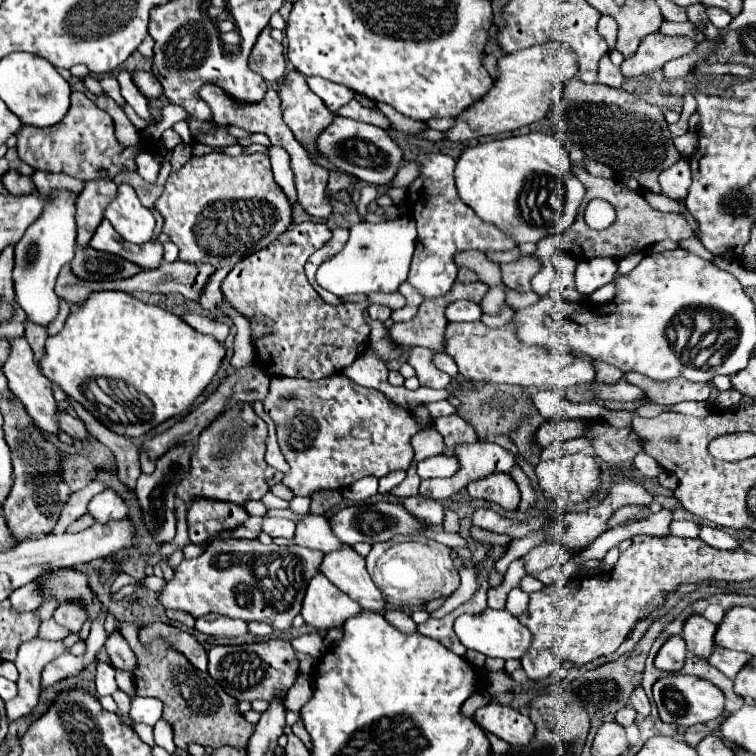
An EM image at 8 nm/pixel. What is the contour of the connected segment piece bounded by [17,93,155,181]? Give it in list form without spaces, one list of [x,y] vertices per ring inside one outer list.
[[[83,93],[71,95],[71,107],[57,125],[49,129],[23,127],[17,141],[19,157],[33,169],[49,173],[65,173],[81,181],[93,181],[99,177],[101,171],[105,171],[105,177],[109,179],[113,179],[121,171],[135,171],[137,169],[135,155],[141,151],[153,153],[155,145],[147,143],[145,139],[139,139],[135,145],[121,147],[115,137],[113,119]]]

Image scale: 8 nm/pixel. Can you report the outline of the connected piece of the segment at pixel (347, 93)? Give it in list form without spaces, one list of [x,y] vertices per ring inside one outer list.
[[[307,77],[307,85],[309,89],[323,99],[323,103],[329,107],[329,111],[337,113],[339,107],[347,105],[351,99],[353,99],[353,91],[351,89],[345,89],[343,85],[337,85],[337,83],[331,83],[331,81],[325,81],[325,79],[319,79],[319,77]]]

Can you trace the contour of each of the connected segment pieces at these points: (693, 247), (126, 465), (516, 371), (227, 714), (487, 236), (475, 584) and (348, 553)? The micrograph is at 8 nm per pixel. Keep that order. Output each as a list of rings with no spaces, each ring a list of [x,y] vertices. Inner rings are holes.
[[[695,237],[681,241],[681,249],[689,251],[689,253],[695,253],[695,255],[699,255],[699,257],[707,259],[707,261],[713,261],[713,259],[715,259],[715,255],[713,255],[713,253],[709,253],[709,251],[701,245],[701,241],[697,241]]]
[[[69,399],[69,405],[75,409],[77,417],[85,423],[87,431],[99,441],[103,443],[105,447],[109,447],[117,459],[117,467],[119,467],[119,481],[129,489],[129,491],[135,491],[135,483],[137,483],[137,477],[141,475],[141,469],[139,469],[139,457],[137,457],[137,447],[127,441],[125,437],[109,431],[105,425],[101,425],[93,415],[89,415],[83,405],[77,405],[77,401]]]
[[[481,321],[457,323],[457,329],[447,327],[447,353],[455,359],[459,373],[473,381],[509,383],[521,387],[547,387],[555,391],[565,391],[573,385],[583,385],[595,381],[595,365],[591,361],[579,361],[577,357],[555,357],[545,353],[545,349],[527,347],[513,337],[513,323],[501,329],[489,329]]]
[[[131,623],[121,625],[121,635],[125,637],[133,653],[137,653],[139,659],[137,673],[133,675],[137,685],[137,695],[155,697],[163,701],[165,707],[163,715],[173,725],[175,731],[175,745],[185,751],[189,743],[197,743],[211,749],[219,749],[225,745],[235,749],[245,749],[255,727],[247,723],[245,717],[239,713],[237,701],[229,697],[221,689],[221,685],[217,685],[209,677],[207,671],[197,673],[197,669],[193,669],[193,665],[189,665],[185,657],[181,657],[181,653],[173,653],[169,645],[161,645],[161,641],[157,641],[157,645],[149,645],[149,649],[141,649],[141,645],[137,645],[137,633],[139,633],[137,625]]]
[[[443,153],[433,155],[421,155],[417,157],[421,163],[421,175],[407,187],[409,191],[409,207],[417,221],[417,245],[415,255],[409,271],[409,283],[425,297],[441,297],[445,295],[455,277],[457,277],[457,265],[453,261],[453,255],[465,249],[479,249],[479,251],[507,251],[513,249],[517,243],[509,241],[505,233],[499,229],[493,229],[491,225],[485,225],[481,219],[475,217],[473,209],[469,209],[455,191],[453,181],[453,169],[455,159]]]
[[[459,567],[459,575],[461,575],[461,585],[459,585],[459,589],[457,589],[451,597],[447,597],[445,603],[443,603],[437,611],[431,613],[431,617],[435,617],[435,619],[445,617],[447,613],[451,613],[451,611],[457,609],[459,605],[463,605],[469,597],[473,597],[473,595],[479,591],[481,583],[479,583],[473,567]]]
[[[343,547],[339,551],[327,553],[325,561],[321,563],[321,571],[333,585],[337,585],[363,609],[377,613],[385,609],[385,599],[371,581],[365,569],[365,559],[355,553],[355,549]]]

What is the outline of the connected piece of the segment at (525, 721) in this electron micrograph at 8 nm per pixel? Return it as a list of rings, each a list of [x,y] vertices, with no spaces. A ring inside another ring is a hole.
[[[499,703],[477,709],[475,721],[509,745],[529,745],[535,737],[535,725],[525,713]]]

